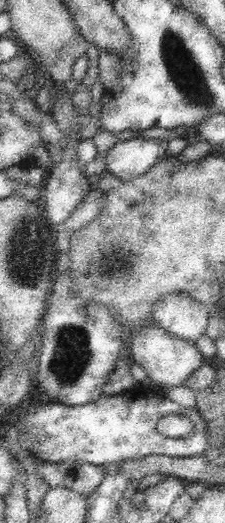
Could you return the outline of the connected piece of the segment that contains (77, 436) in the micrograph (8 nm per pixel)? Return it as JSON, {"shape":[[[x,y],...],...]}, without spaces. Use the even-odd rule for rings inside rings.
{"shape":[[[139,382],[130,390],[115,395],[101,395],[95,402],[69,406],[48,401],[36,407],[35,412],[21,416],[24,428],[36,442],[39,459],[53,464],[82,461],[89,464],[115,464],[120,461],[144,458],[149,454],[166,454],[173,457],[189,457],[204,454],[208,445],[206,422],[195,406],[185,408],[165,398],[158,386]],[[169,414],[184,414],[194,424],[191,434],[181,438],[169,438],[157,432],[160,418]]]}

